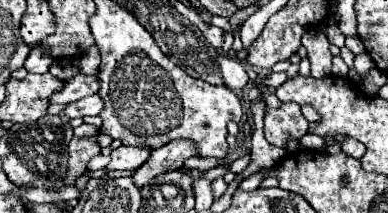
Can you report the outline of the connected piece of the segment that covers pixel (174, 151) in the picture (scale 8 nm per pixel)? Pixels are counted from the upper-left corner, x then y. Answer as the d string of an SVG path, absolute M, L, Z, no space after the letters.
M170 141L170 145L152 151L150 159L132 173L132 181L138 187L144 187L166 171L180 171L184 167L184 161L192 155L196 155L192 141Z

